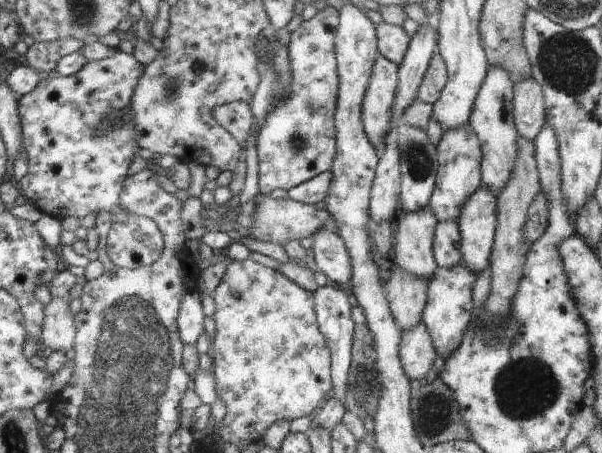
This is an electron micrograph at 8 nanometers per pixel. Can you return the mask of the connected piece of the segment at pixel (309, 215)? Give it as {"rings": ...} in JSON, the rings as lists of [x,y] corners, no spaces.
{"rings":[[[262,195],[258,198],[258,202],[256,227],[251,230],[251,236],[258,241],[272,242],[284,246],[293,241],[314,237],[325,229],[338,233],[337,219],[327,209],[320,210],[318,206],[299,202],[291,197],[288,199],[276,199],[272,195]]]}

